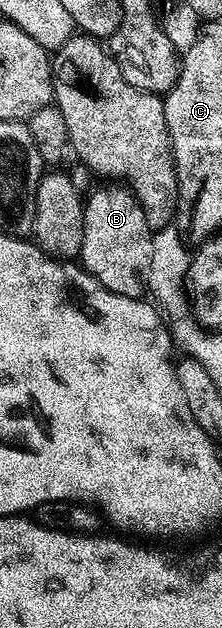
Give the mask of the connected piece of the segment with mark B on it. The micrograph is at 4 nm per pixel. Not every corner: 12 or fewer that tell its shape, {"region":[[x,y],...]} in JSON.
{"region":[[132,188],[83,200],[79,257],[107,290],[144,297],[153,232]]}

